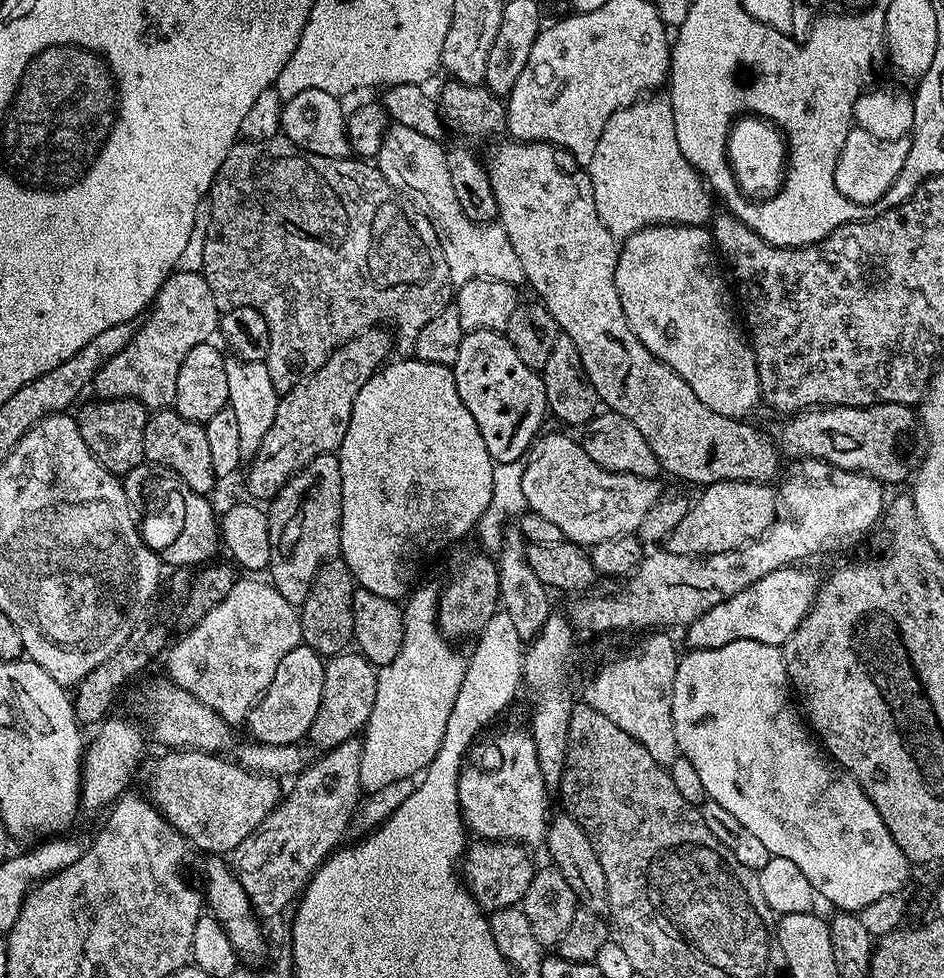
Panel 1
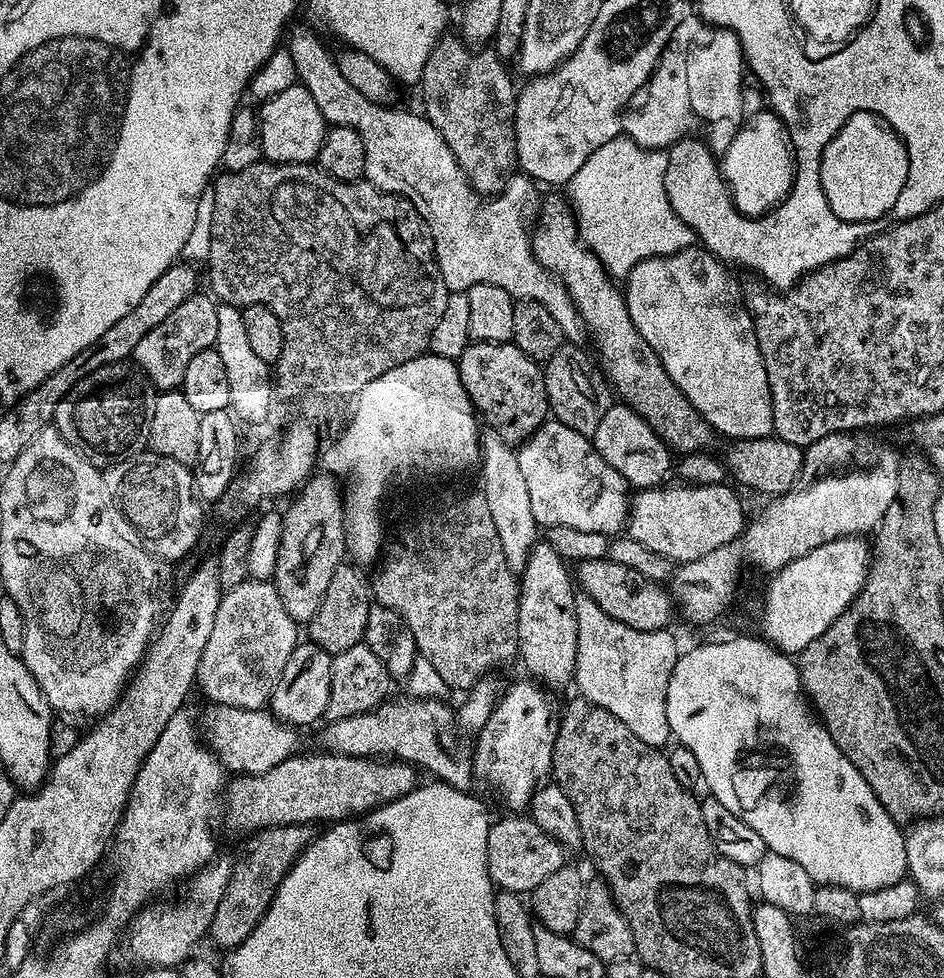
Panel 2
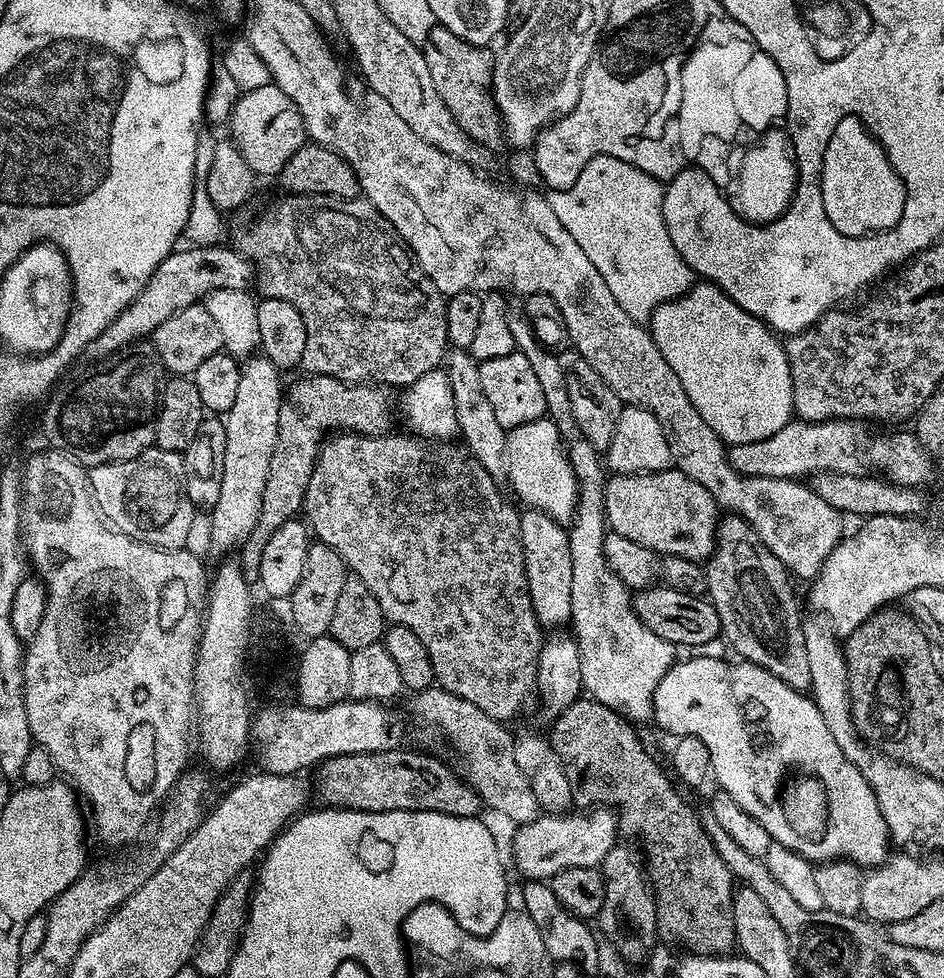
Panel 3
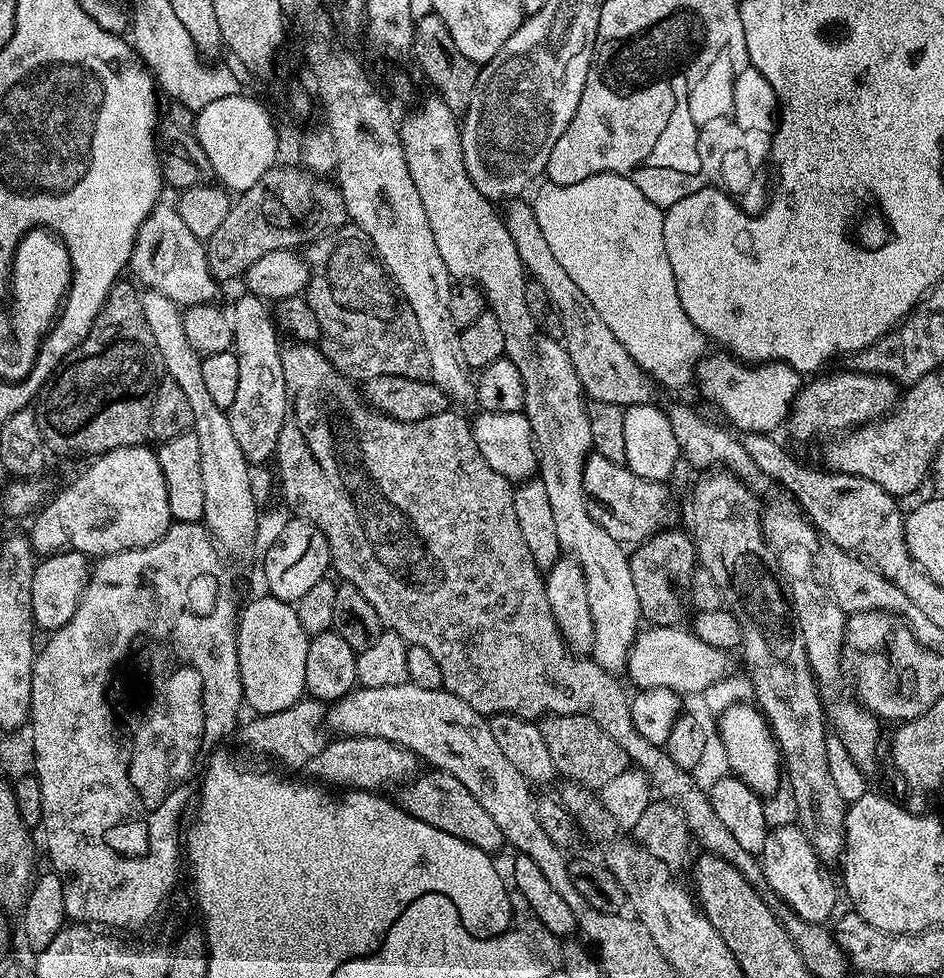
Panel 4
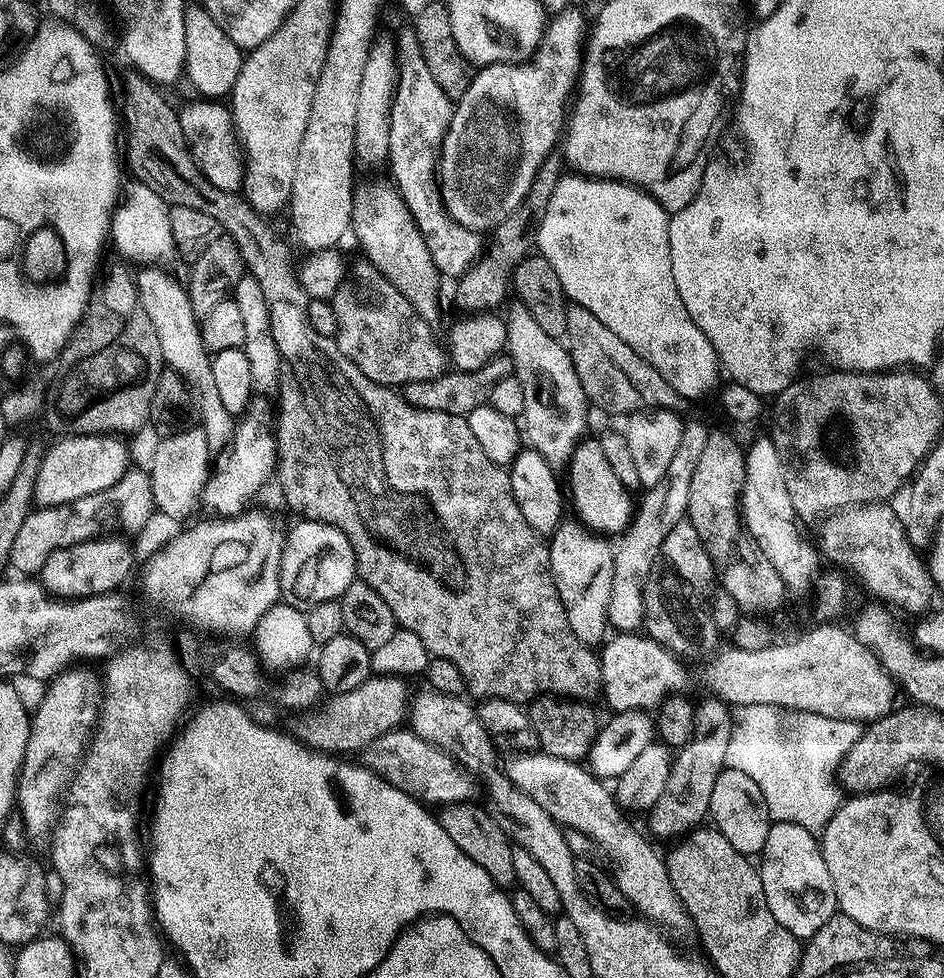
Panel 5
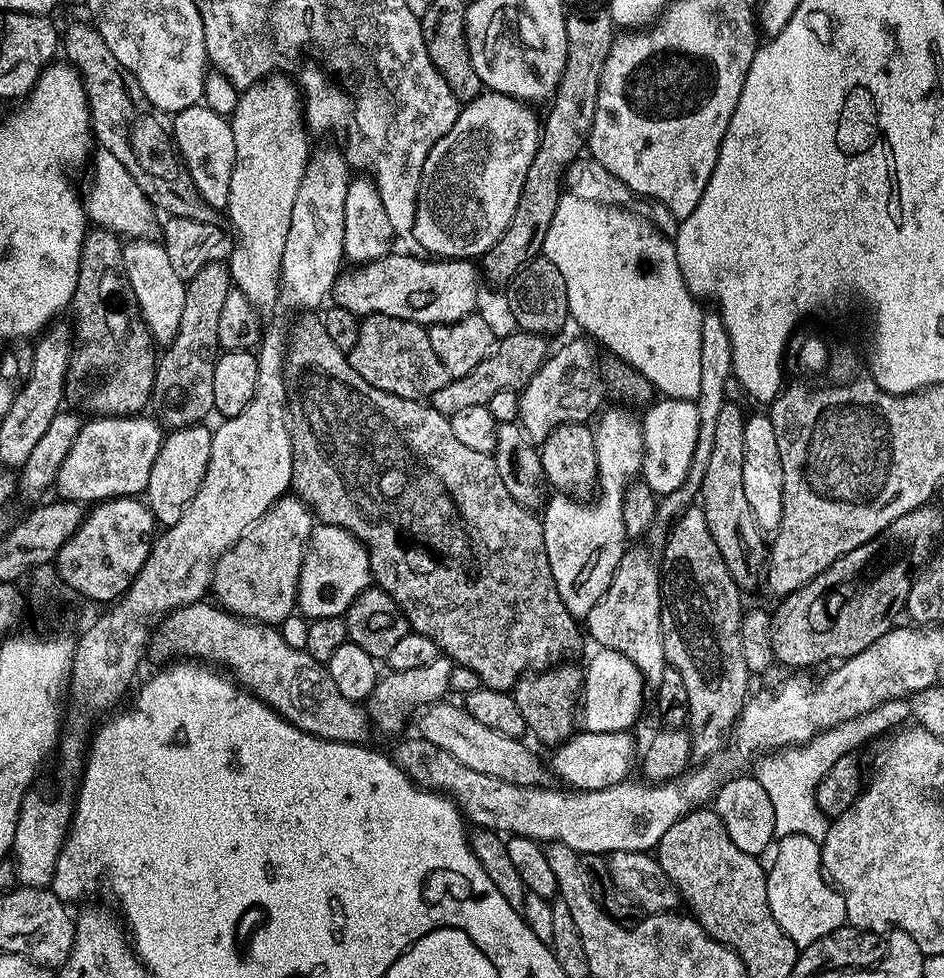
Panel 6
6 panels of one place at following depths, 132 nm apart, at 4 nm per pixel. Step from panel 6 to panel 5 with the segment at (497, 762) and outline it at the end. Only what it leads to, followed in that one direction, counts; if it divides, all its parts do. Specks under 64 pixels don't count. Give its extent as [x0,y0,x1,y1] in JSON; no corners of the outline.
[502,750,686,926]

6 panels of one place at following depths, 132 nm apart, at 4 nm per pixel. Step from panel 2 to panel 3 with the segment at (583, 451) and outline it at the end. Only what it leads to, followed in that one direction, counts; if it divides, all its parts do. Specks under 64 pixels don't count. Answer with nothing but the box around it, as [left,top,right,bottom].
[504,418,576,522]

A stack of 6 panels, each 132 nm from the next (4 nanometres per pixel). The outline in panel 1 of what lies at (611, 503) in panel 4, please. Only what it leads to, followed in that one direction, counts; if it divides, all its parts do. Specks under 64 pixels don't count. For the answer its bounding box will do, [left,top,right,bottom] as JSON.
[666,480,778,556]

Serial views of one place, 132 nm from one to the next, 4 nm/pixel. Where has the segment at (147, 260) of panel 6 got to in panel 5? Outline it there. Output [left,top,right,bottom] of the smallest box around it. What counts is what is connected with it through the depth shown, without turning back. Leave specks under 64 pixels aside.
[135,266,234,450]

